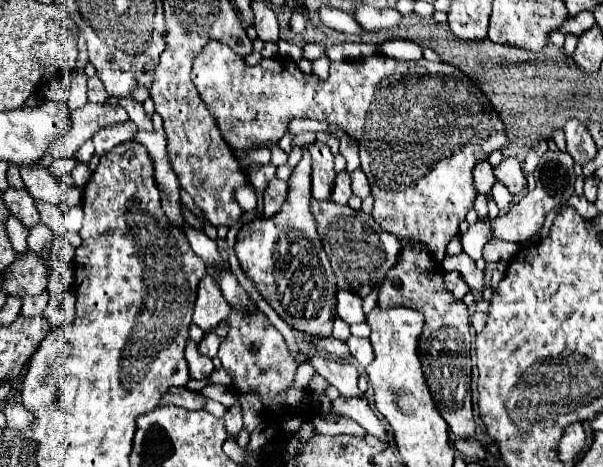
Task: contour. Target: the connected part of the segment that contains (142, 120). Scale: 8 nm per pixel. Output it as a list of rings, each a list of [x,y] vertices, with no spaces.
[[[109,97],[105,103],[107,103],[107,105],[109,105],[109,103],[121,103],[121,105],[123,105],[123,109],[129,113],[129,119],[131,119],[139,129],[153,131],[151,119],[145,115],[145,111],[143,111],[143,105],[141,105],[141,103],[137,103],[137,101],[133,101],[133,99],[117,99],[117,97]]]

